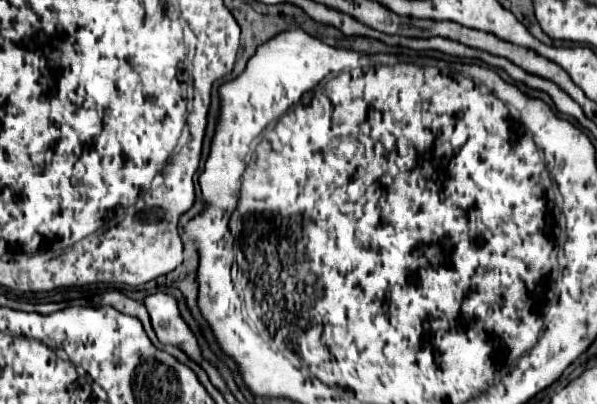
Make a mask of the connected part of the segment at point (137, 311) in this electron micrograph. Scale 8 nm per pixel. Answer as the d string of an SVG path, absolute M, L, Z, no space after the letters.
M107 291L107 293L101 295L99 305L111 305L111 307L115 307L117 311L121 311L125 315L137 317L143 323L143 327L145 327L145 331L149 335L149 313L147 313L147 309L145 309L145 305L141 301L129 299L119 291Z

